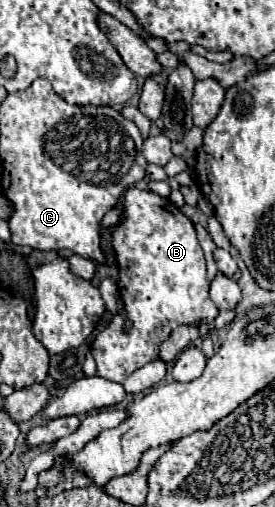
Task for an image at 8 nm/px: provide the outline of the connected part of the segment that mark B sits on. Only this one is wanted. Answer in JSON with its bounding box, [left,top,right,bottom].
[91,188,219,382]

